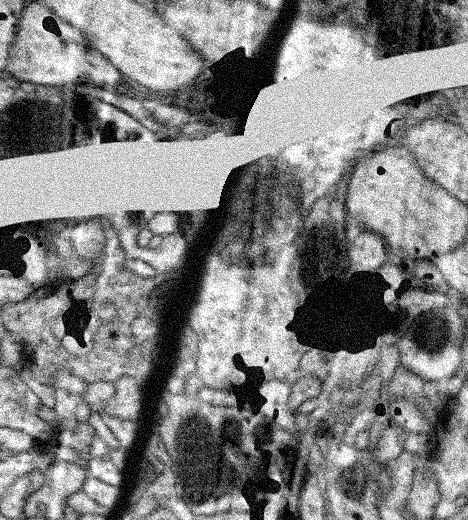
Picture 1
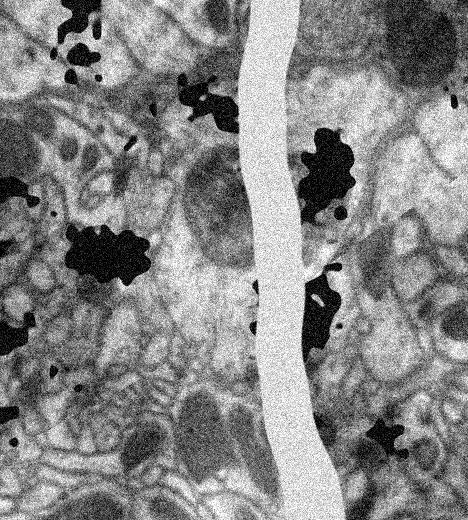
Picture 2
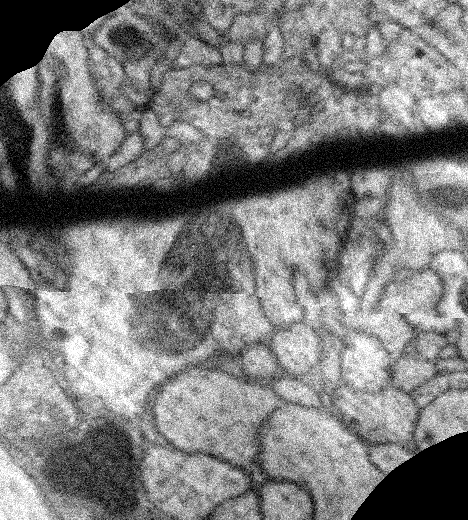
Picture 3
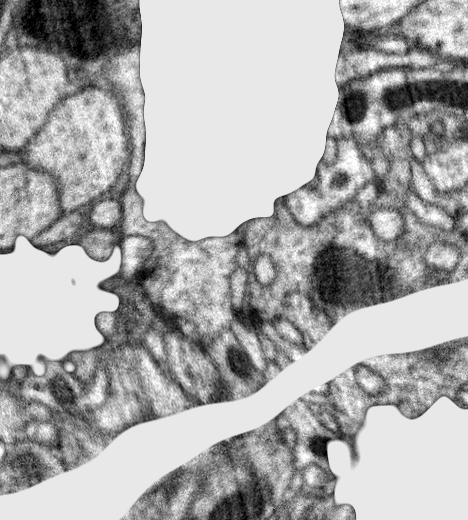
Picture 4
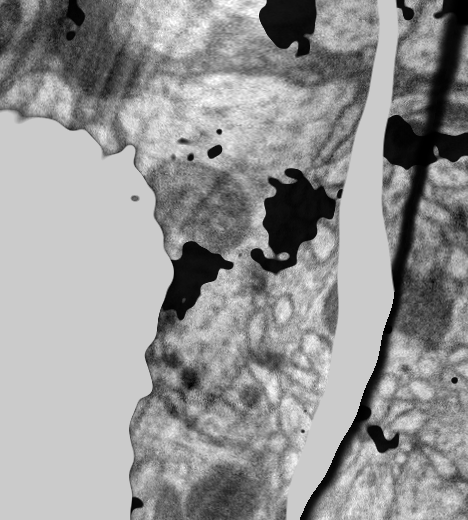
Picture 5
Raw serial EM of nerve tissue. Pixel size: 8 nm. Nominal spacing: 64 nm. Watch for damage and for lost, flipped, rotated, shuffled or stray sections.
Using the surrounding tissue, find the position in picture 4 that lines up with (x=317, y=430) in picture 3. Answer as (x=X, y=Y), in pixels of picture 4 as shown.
(x=7, y=230)

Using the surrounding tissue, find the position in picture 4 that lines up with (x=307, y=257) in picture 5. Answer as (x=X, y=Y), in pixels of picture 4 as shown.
(x=285, y=218)

